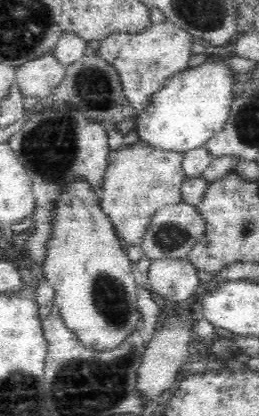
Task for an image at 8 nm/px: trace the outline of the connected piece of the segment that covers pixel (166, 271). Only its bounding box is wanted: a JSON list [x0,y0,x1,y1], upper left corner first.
[149,257,199,301]

